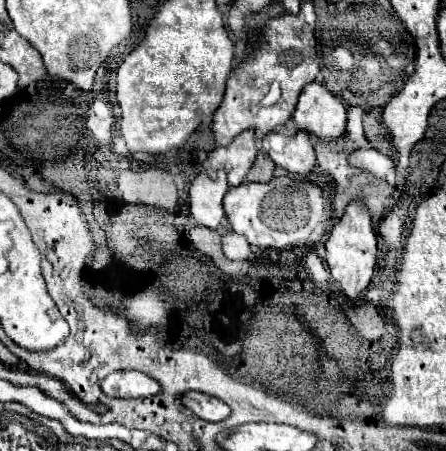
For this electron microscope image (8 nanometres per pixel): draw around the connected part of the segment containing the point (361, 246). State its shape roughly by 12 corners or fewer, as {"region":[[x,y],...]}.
{"region":[[353,200],[325,242],[333,280],[351,300],[377,264],[371,212]]}

